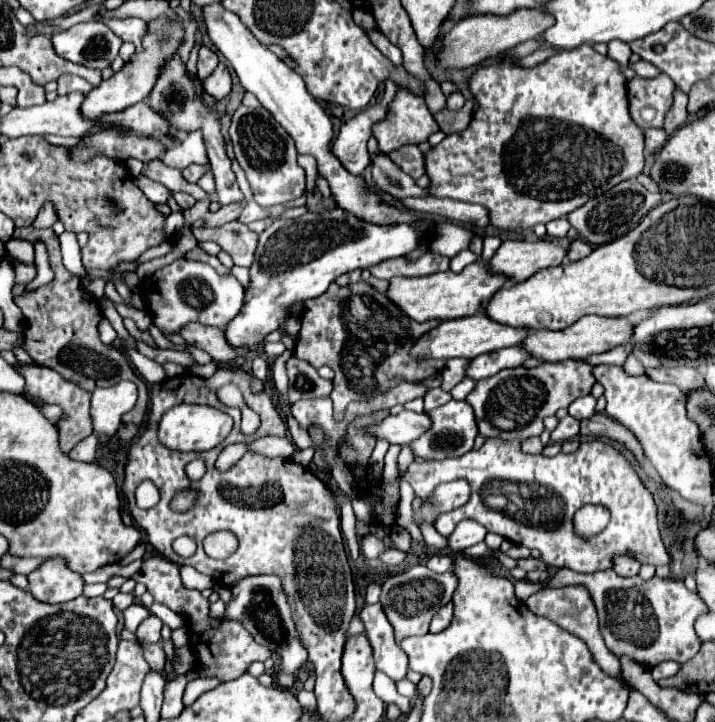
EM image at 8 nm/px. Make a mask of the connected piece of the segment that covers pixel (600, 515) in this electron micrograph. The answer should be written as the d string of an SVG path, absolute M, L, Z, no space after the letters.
M584 505L582 509L578 509L578 513L574 515L574 527L576 533L580 535L594 535L598 531L602 531L602 527L610 521L610 511L602 505Z

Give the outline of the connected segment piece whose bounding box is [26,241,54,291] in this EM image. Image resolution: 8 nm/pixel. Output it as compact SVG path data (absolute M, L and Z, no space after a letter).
M37 241L34 244L34 251L34 261L36 263L37 274L36 277L30 282L30 284L26 285L26 289L28 289L28 291L32 291L38 287L46 285L54 278L54 273L51 269L49 256L44 243Z

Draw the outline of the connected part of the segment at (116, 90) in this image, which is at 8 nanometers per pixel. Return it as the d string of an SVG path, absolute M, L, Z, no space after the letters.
M160 17L156 21L150 21L148 23L150 29L148 29L148 35L144 37L142 45L144 45L144 51L142 53L134 53L132 59L118 71L114 73L110 79L102 81L98 87L94 87L86 99L82 101L82 117L88 117L92 121L98 121L102 115L108 115L108 113L118 113L138 101L144 101L152 87L154 87L154 81L158 79L158 73L160 73L160 65L178 53L178 45L182 41L182 35L184 35L184 25L178 25L174 21L166 21L166 17Z

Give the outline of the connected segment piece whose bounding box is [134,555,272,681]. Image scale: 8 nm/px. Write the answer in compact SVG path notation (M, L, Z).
M150 555L144 559L140 571L134 575L134 581L136 583L144 583L148 587L148 591L152 593L154 601L166 605L168 609L172 609L174 613L186 617L190 621L188 625L188 631L190 631L190 643L192 643L192 649L196 653L196 663L202 667L202 677L218 677L222 681L230 681L230 679L236 679L240 677L246 667L252 663L252 661L266 661L272 653L270 649L258 645L250 633L246 633L246 629L242 629L242 623L238 621L226 621L226 619L212 619L208 615L208 599L204 599L200 595L200 591L194 591L194 589L186 589L180 581L180 565L174 565L170 559L162 557L162 555Z

